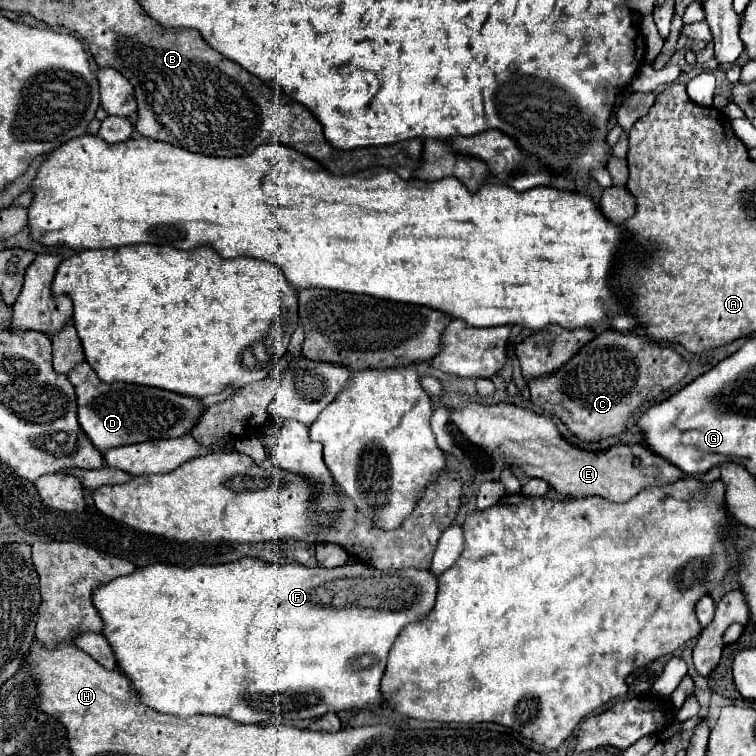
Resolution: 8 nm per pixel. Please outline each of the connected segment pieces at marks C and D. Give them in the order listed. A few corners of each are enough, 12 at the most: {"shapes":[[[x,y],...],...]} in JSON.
{"shapes":[[[604,331],[552,375],[534,405],[578,439],[628,417],[688,373],[646,335]],[[70,375],[98,451],[188,435],[194,397]]]}

